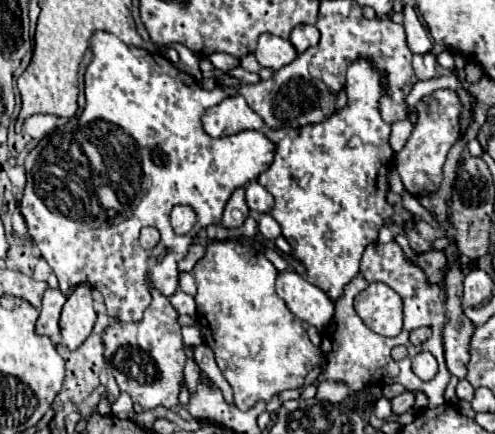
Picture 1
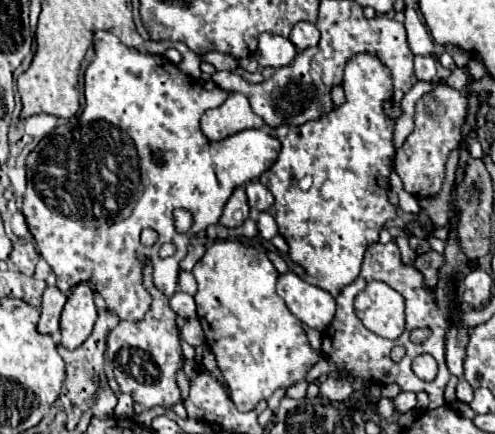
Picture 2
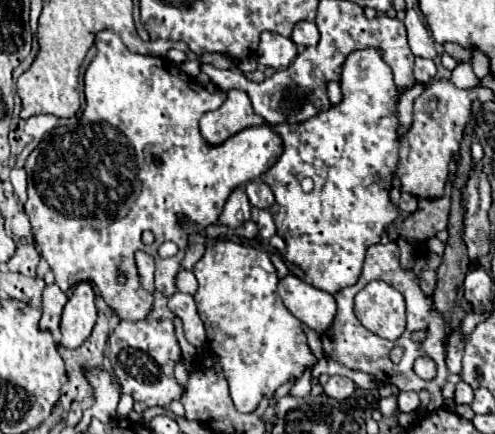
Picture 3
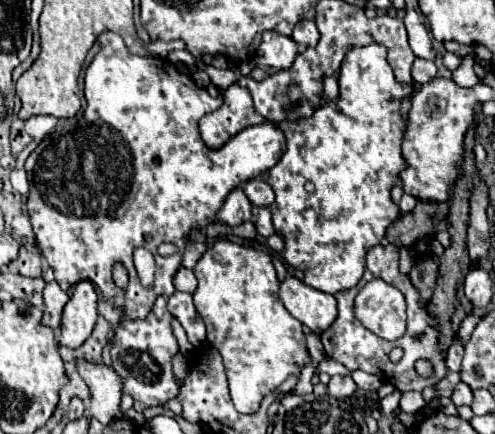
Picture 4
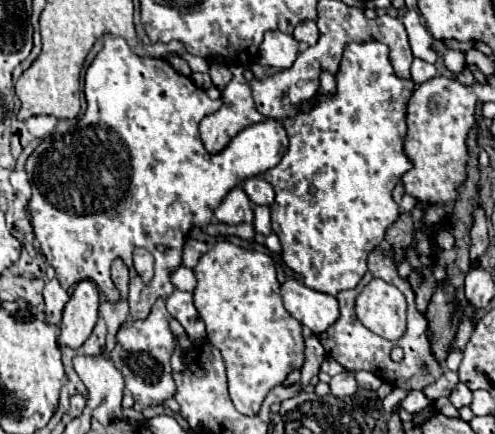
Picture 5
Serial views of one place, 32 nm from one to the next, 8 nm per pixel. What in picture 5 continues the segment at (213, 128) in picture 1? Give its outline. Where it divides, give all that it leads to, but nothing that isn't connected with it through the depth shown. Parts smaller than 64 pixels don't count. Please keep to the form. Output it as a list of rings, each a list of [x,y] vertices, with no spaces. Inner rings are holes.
[[[230,66],[230,72],[232,72],[232,82],[222,90],[222,108],[210,116],[206,116],[202,122],[200,122],[200,138],[202,138],[202,144],[204,148],[210,152],[210,154],[218,154],[222,152],[230,140],[240,132],[244,130],[246,126],[250,124],[256,124],[256,122],[262,122],[264,116],[256,110],[254,106],[254,100],[252,100],[252,90],[250,90],[250,84],[248,80],[244,78],[244,68],[242,66]]]

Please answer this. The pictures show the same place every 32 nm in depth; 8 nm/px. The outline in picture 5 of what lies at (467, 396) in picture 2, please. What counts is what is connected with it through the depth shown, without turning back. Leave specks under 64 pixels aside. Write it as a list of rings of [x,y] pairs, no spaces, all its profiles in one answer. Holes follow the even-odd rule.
[[[458,384],[454,390],[452,390],[452,394],[450,394],[450,402],[454,404],[454,408],[464,408],[464,406],[470,406],[470,402],[472,402],[472,392],[464,386],[464,384]]]

